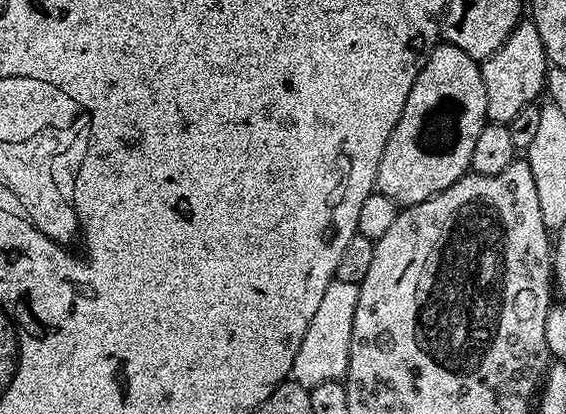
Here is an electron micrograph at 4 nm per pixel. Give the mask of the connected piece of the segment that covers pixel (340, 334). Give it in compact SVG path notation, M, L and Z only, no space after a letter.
M334 280L325 287L325 295L317 307L301 347L297 347L297 359L293 359L291 377L298 385L312 386L330 381L343 381L349 367L349 343L353 335L353 311L357 311L359 286Z

